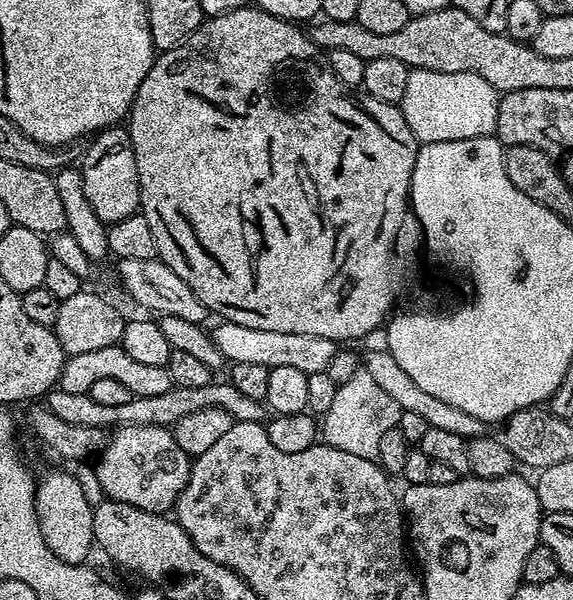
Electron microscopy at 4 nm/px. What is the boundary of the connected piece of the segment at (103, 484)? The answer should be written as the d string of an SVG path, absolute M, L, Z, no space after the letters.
M129 425L110 432L94 460L93 470L98 490L103 490L106 498L162 515L174 508L181 489L185 489L192 462L192 456L177 445L174 430L157 425Z

